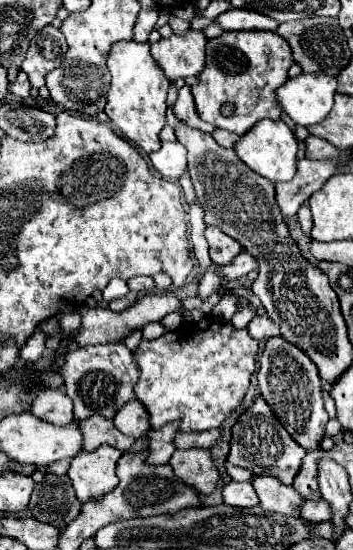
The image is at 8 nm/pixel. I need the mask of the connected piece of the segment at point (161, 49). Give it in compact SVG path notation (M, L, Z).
M192 29L184 35L160 39L150 47L152 59L170 81L198 75L204 69L204 49L206 49L204 33Z

